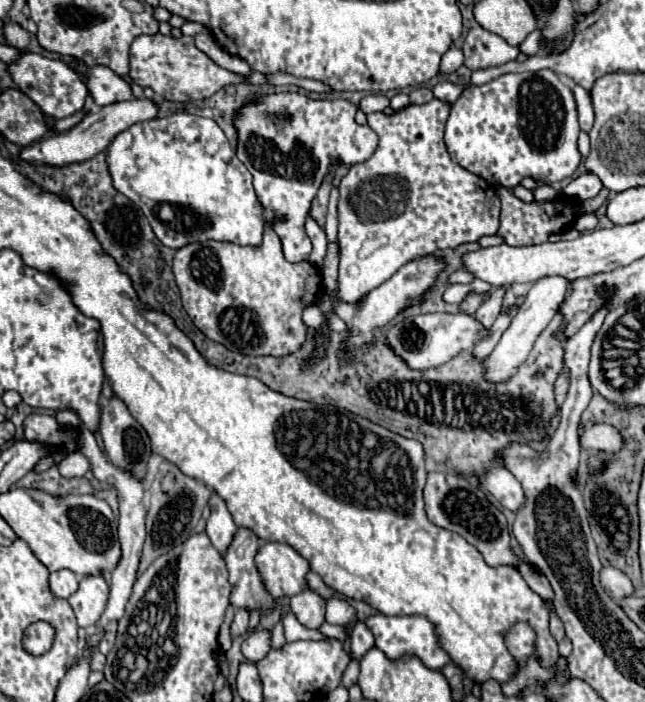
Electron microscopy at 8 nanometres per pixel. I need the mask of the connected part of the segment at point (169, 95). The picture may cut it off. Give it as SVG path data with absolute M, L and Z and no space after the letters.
M161 33L141 35L131 45L129 63L131 63L129 77L133 79L133 83L137 83L141 87L151 87L163 99L175 101L175 103L187 103L189 99L211 97L225 85L241 83L245 79L249 79L255 85L265 83L265 77L257 71L253 71L251 77L241 77L237 73L231 73L231 71L219 67L215 61L211 61L211 57L207 57L203 51L197 49L193 37L185 37L185 35L177 39Z

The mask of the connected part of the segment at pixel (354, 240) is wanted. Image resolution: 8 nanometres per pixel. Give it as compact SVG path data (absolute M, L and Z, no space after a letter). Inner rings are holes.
M431 99L423 105L409 105L389 117L385 113L367 115L367 125L379 135L379 149L371 159L353 165L339 183L339 299L355 303L363 293L379 287L383 281L393 277L399 267L415 257L429 255L437 249L453 249L461 243L497 233L499 197L495 187L455 163L445 149L443 131L449 111L451 103ZM373 177L395 177L397 181L371 181Z

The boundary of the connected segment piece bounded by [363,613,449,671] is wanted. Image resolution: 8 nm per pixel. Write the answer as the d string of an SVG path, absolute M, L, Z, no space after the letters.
M377 613L377 615L371 615L371 617L363 619L363 621L365 621L367 629L371 629L371 633L375 637L375 647L381 649L387 655L387 659L391 659L391 661L397 661L397 659L401 659L405 655L415 655L415 657L419 657L423 661L423 665L427 665L433 671L441 671L449 663L449 655L439 647L433 623L429 623L425 617L415 617L415 615L409 615L409 617L385 617L385 615Z

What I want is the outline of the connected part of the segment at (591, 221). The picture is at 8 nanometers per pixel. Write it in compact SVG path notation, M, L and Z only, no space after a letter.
M579 215L579 219L573 225L577 231L593 231L597 227L597 217L595 215Z

